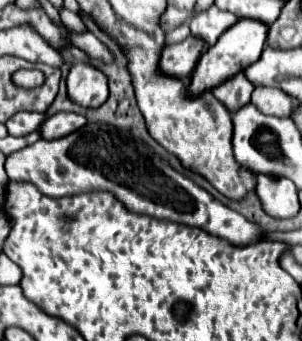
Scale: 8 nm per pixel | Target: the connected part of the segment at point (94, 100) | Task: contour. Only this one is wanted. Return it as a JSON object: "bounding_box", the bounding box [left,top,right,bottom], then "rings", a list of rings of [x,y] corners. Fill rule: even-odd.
{"bounding_box":[68,63,108,107],"rings":[[[76,63],[68,77],[68,99],[80,107],[100,107],[108,99],[108,83],[106,77],[92,65]]]}

